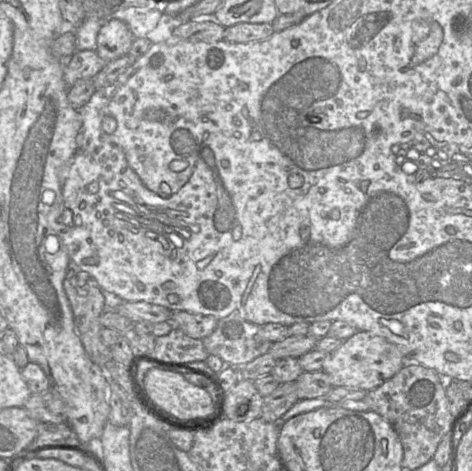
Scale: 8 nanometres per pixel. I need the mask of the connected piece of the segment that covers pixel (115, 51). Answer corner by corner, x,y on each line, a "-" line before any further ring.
111,19
100,29
95,51
105,62
129,53
135,39
128,25
119,19

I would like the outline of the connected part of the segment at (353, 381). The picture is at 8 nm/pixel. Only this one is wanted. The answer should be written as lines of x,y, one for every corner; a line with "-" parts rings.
357,330
337,349
327,354
322,371
330,376
333,387
344,386
370,391
393,377
403,366
404,356
397,345
381,336

